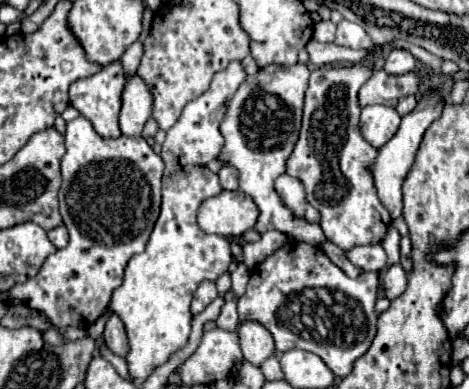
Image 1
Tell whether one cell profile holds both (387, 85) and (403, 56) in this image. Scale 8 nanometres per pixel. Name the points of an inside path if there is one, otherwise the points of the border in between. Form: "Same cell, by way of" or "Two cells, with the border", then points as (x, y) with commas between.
Two cells, with the border (381, 67), (384, 69), (384, 72), (387, 72), (389, 75), (394, 76), (403, 76), (404, 74), (408, 74), (408, 72), (415, 71)

